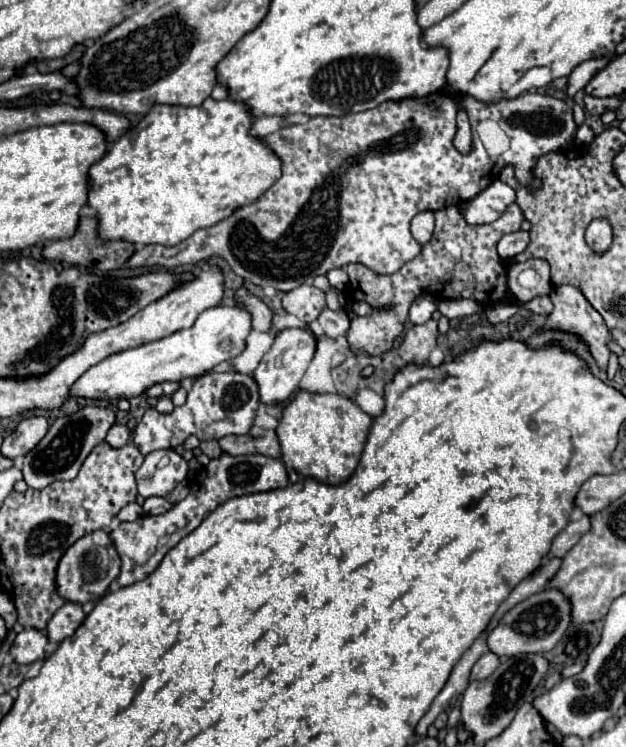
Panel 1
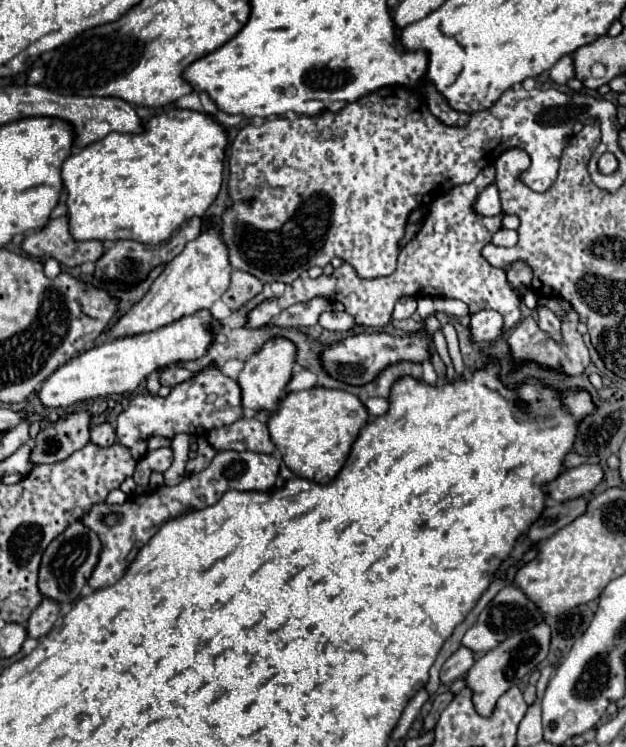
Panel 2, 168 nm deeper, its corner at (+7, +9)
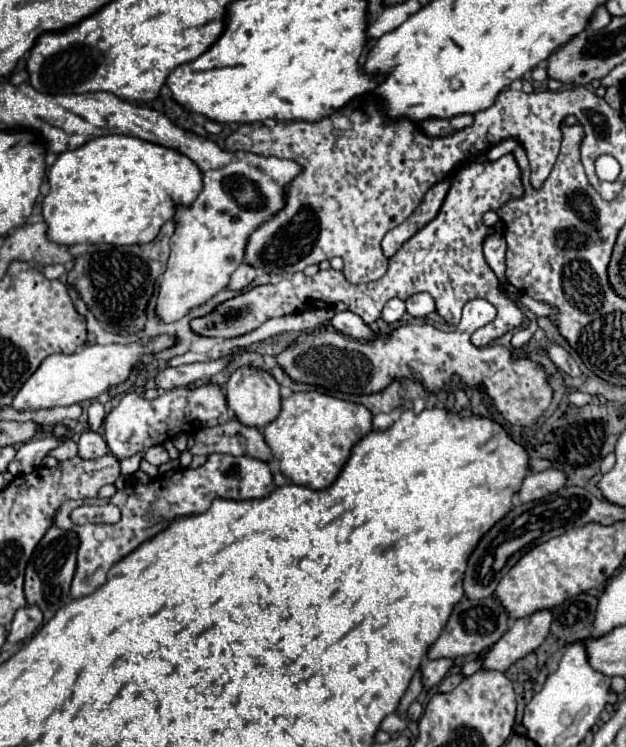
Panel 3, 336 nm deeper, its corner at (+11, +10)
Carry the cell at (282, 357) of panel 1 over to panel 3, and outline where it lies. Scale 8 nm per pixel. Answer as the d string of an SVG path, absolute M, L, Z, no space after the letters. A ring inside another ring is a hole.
M238 368L226 384L228 408L246 426L266 426L280 412L280 384L266 370Z

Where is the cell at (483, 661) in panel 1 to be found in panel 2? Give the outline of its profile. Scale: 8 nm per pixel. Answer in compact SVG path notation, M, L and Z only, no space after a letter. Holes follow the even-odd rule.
M460 647L450 659L446 659L446 663L442 665L442 671L440 671L440 681L446 685L446 683L452 683L454 679L462 677L464 673L468 673L468 669L474 665L474 653L470 649L464 649Z

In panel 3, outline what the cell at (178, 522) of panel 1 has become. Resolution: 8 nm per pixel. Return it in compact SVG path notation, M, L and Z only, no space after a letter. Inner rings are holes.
M210 454L206 464L190 470L178 468L174 476L156 476L150 484L136 484L130 482L122 490L116 492L112 502L122 510L122 518L116 524L82 524L76 526L70 520L70 512L78 508L78 500L68 500L60 506L54 516L54 524L64 530L76 530L80 536L78 548L78 568L72 580L72 596L88 596L96 588L106 582L106 574L124 556L136 550L142 542L156 534L156 518L164 518L168 522L202 514L210 508L214 498L228 498L228 500L250 500L250 498L264 498L274 490L270 466L252 456L230 456L230 454Z

